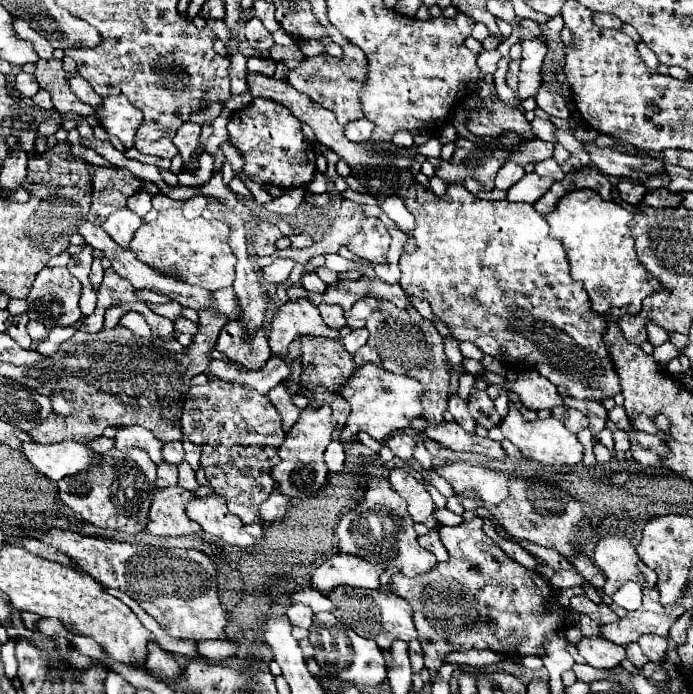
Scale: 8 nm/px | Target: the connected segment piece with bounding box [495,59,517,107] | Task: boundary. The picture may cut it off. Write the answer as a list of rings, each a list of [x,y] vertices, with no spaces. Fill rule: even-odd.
[[[501,59],[499,65],[497,65],[497,71],[495,71],[495,89],[497,89],[497,97],[499,97],[501,101],[505,101],[505,105],[515,107],[515,105],[517,105],[515,91],[511,91],[511,89],[507,87],[507,83],[505,83],[507,69],[509,69],[509,59]]]

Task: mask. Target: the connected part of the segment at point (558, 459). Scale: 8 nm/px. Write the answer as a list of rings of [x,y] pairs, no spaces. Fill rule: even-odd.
[[[511,403],[509,413],[502,420],[500,429],[503,436],[511,441],[515,447],[519,447],[519,451],[525,457],[529,457],[531,461],[537,461],[537,463],[543,463],[543,465],[577,465],[583,459],[583,445],[579,443],[577,435],[571,433],[565,427],[565,423],[555,419],[555,417],[527,421],[519,413],[519,407],[515,403]]]

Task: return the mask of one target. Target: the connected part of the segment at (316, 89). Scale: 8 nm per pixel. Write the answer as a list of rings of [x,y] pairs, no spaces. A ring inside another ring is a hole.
[[[351,43],[343,47],[341,59],[335,59],[329,55],[307,57],[297,69],[293,69],[287,75],[287,81],[297,91],[309,95],[313,101],[317,101],[325,109],[333,111],[341,125],[347,125],[349,121],[363,117],[363,109],[359,105],[359,89],[363,89],[363,85],[367,83],[367,57],[359,47],[355,47]]]

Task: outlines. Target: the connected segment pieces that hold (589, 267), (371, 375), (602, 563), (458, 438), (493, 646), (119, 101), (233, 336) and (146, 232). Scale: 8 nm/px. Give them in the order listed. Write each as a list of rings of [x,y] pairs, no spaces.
[[[577,189],[563,195],[555,213],[545,219],[551,227],[551,235],[561,239],[571,261],[571,277],[583,283],[595,313],[619,321],[625,313],[633,315],[645,297],[663,289],[661,281],[641,265],[633,249],[633,213],[619,203],[603,201],[593,189]]]
[[[375,363],[361,365],[353,373],[353,377],[339,389],[339,393],[351,405],[349,419],[341,431],[343,441],[353,441],[357,431],[365,431],[373,439],[381,441],[389,433],[395,433],[399,429],[409,427],[409,423],[415,417],[421,417],[421,413],[423,413],[423,405],[421,405],[423,385],[419,381],[413,381],[407,375],[395,375],[395,373],[391,373],[385,367],[379,367]]]
[[[617,529],[617,531],[607,531],[599,541],[597,541],[597,545],[595,545],[595,551],[593,551],[593,561],[595,561],[595,565],[603,571],[603,575],[605,575],[605,579],[607,579],[607,583],[605,583],[605,587],[603,587],[603,591],[605,591],[605,595],[613,595],[617,589],[619,589],[619,585],[623,583],[623,581],[637,581],[637,583],[647,583],[649,587],[651,585],[655,585],[655,577],[653,577],[653,581],[641,581],[641,577],[639,577],[639,563],[641,563],[641,559],[637,557],[637,553],[635,553],[635,547],[631,545],[631,541]]]
[[[441,421],[437,425],[427,423],[427,429],[423,429],[423,435],[453,451],[475,451],[495,459],[507,457],[497,441],[491,441],[489,437],[479,437],[477,433],[467,433],[465,429],[461,429],[457,421]]]
[[[473,517],[455,527],[439,529],[441,541],[449,551],[449,561],[445,565],[435,565],[431,573],[423,573],[419,577],[403,577],[393,575],[389,581],[391,593],[403,597],[415,613],[415,625],[419,633],[419,643],[425,653],[425,667],[433,677],[439,675],[439,667],[451,651],[469,651],[469,649],[489,649],[501,655],[535,655],[543,657],[547,651],[547,641],[551,635],[569,627],[569,611],[557,601],[555,589],[545,581],[537,571],[529,571],[517,561],[513,561],[497,541],[485,535],[483,519]]]
[[[111,95],[111,97],[101,97],[101,99],[103,103],[95,107],[95,115],[101,121],[103,129],[109,135],[119,137],[125,147],[133,147],[135,129],[143,121],[141,111],[135,109],[123,95]]]
[[[227,321],[227,325],[221,329],[215,349],[235,359],[237,363],[257,371],[271,357],[267,337],[269,331],[263,327],[247,333],[247,327],[241,321]]]
[[[179,209],[159,211],[159,217],[151,223],[143,223],[135,237],[131,239],[129,249],[143,261],[151,265],[157,273],[165,277],[181,279],[191,285],[201,285],[209,291],[219,291],[223,287],[231,287],[235,281],[235,255],[227,243],[229,227],[223,221],[207,221],[203,217],[187,221]]]

